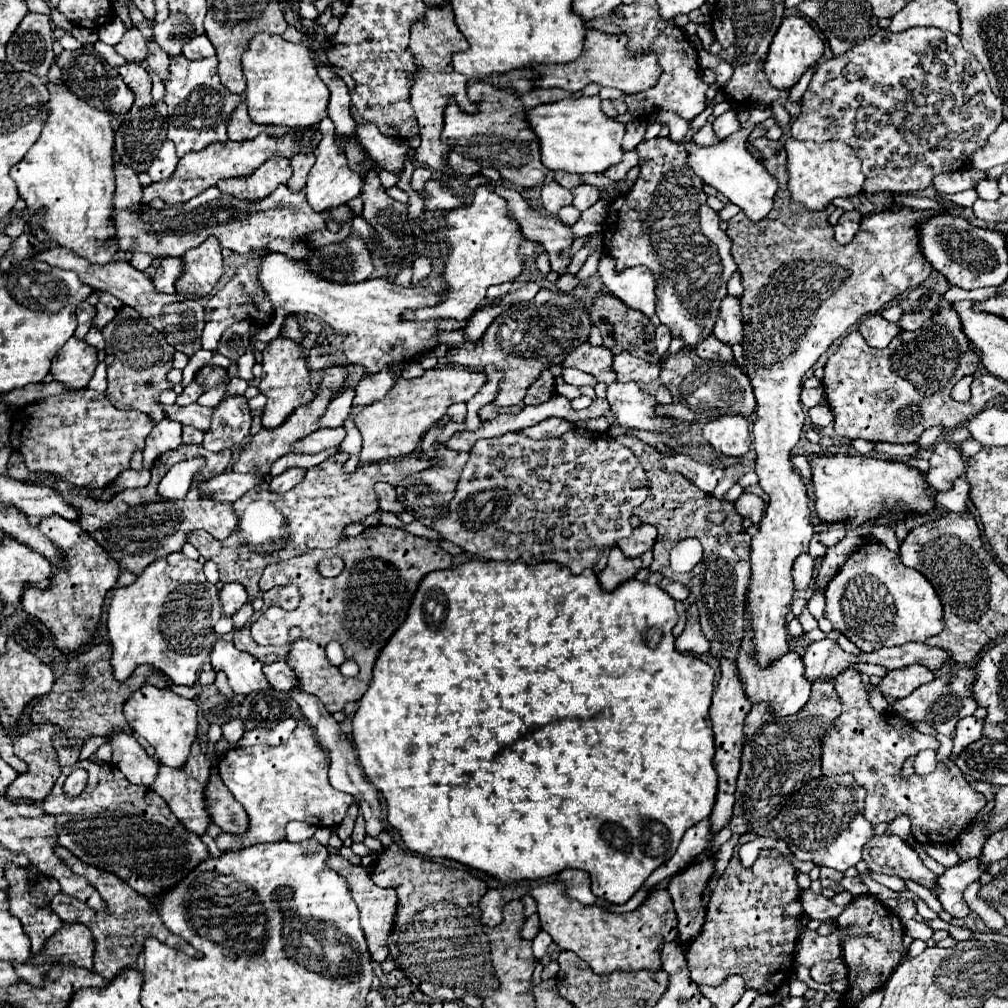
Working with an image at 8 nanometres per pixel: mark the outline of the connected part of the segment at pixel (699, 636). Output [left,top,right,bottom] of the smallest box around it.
[676,605,710,655]

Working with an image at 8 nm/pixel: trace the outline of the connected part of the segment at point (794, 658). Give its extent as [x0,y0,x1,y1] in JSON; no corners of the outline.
[738,611,810,717]

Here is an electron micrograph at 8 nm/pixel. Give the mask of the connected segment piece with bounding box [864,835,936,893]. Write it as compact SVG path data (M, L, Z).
M876 835L864 847L864 861L872 873L894 875L914 881L936 893L936 875L922 863L918 853L896 835Z

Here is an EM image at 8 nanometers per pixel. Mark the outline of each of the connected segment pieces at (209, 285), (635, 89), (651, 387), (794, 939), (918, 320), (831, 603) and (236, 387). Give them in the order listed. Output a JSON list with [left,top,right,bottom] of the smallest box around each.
[[176,237,224,297],[532,29,662,95],[614,353,670,403],[686,833,802,995],[898,309,933,329],[824,543,944,653],[226,363,250,397]]

